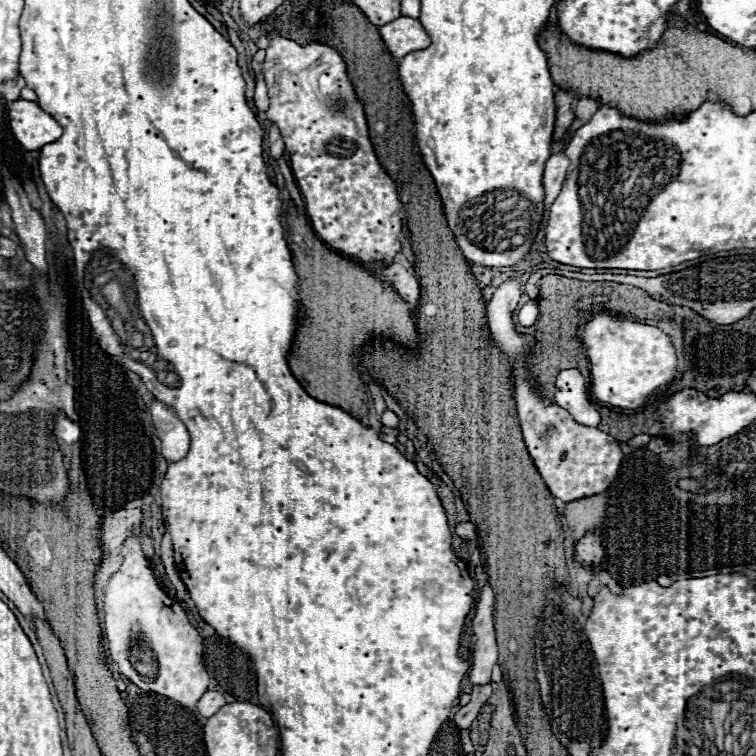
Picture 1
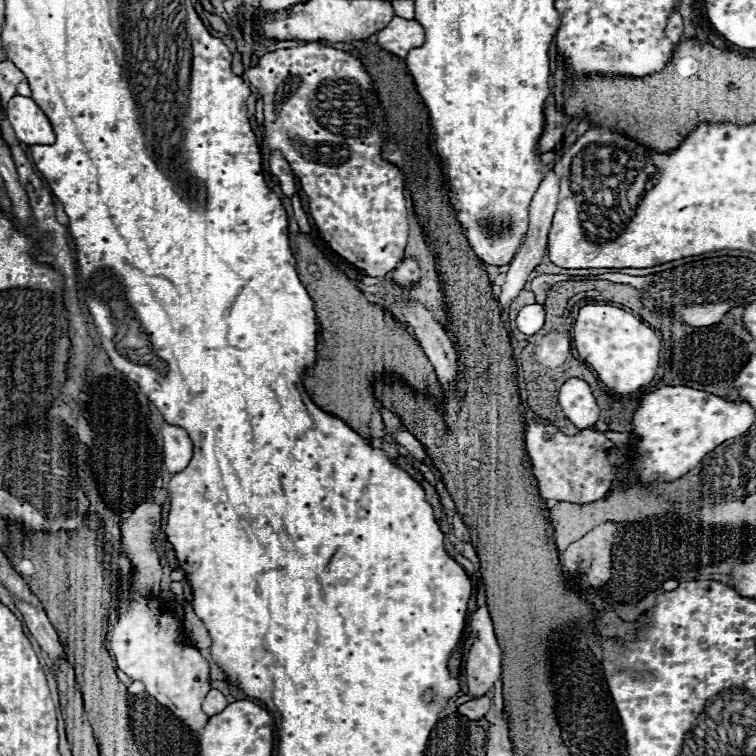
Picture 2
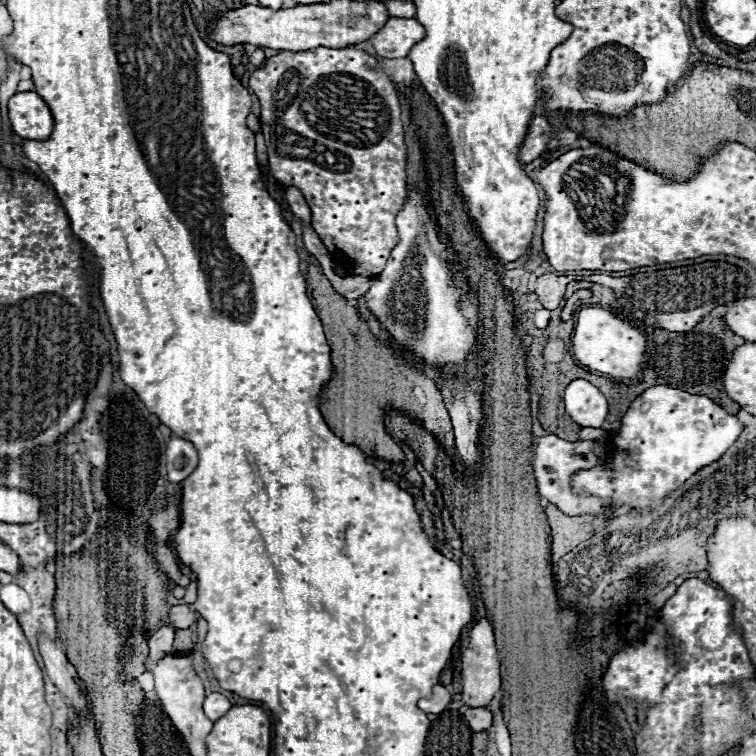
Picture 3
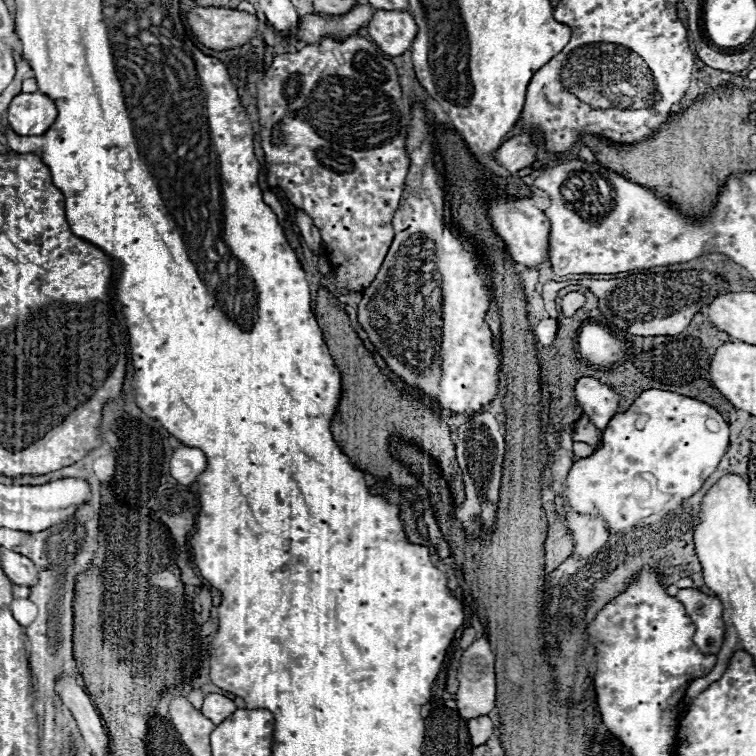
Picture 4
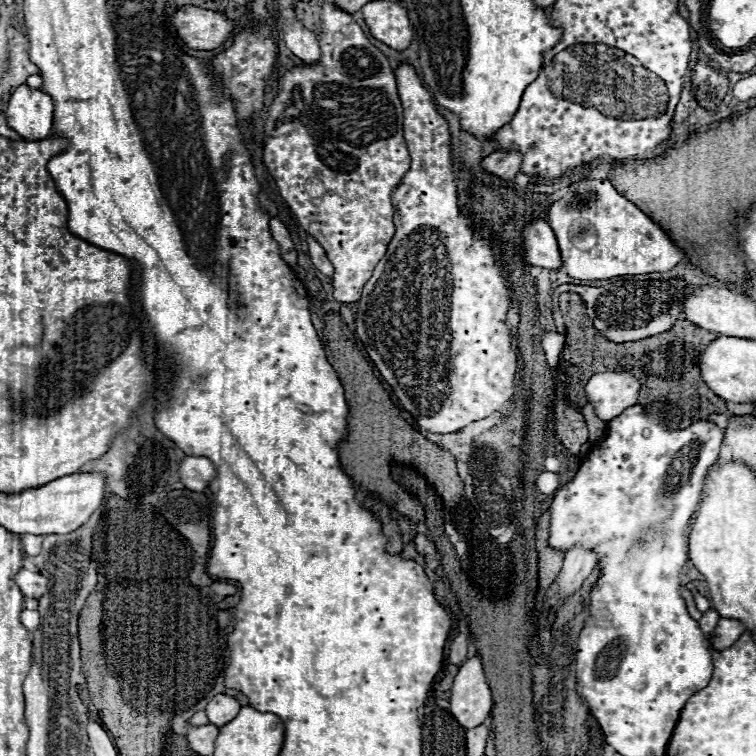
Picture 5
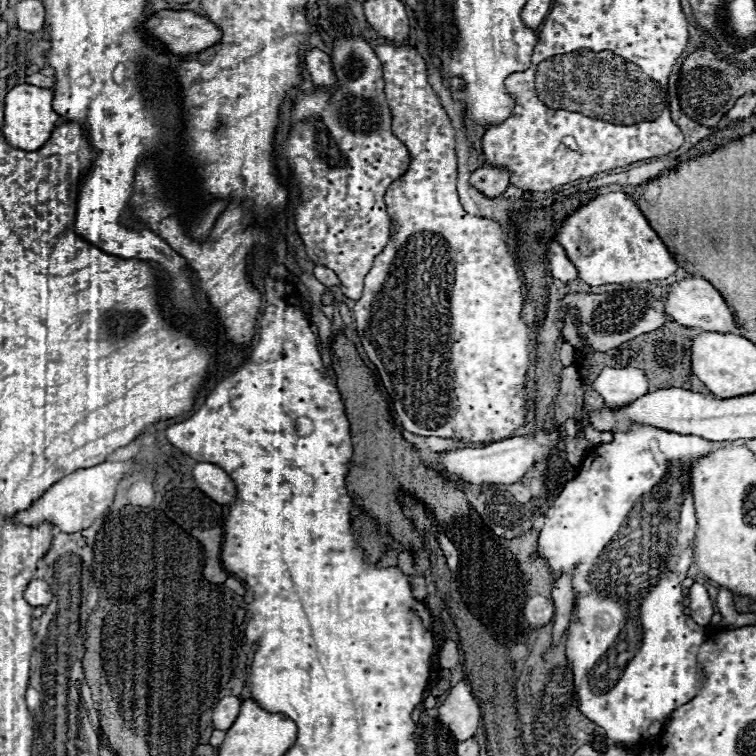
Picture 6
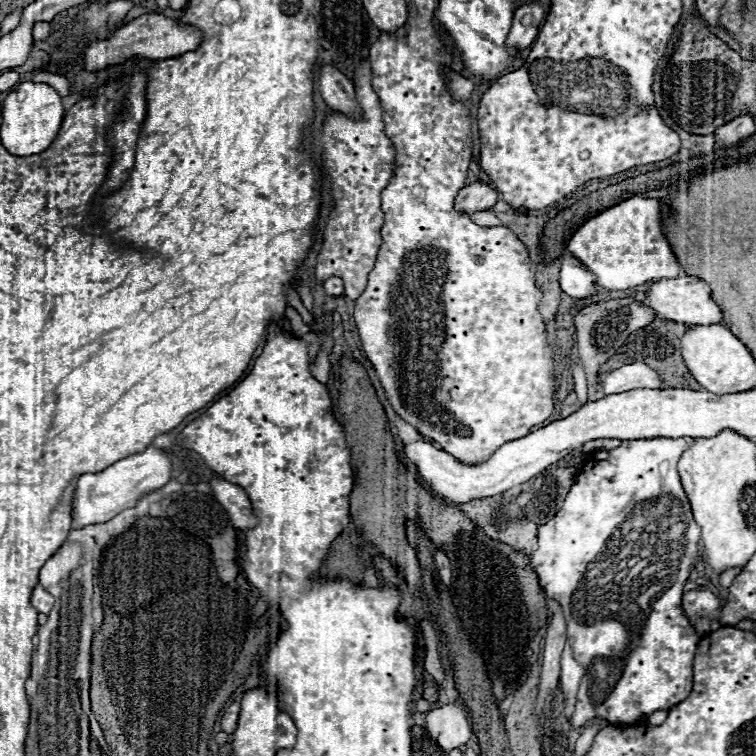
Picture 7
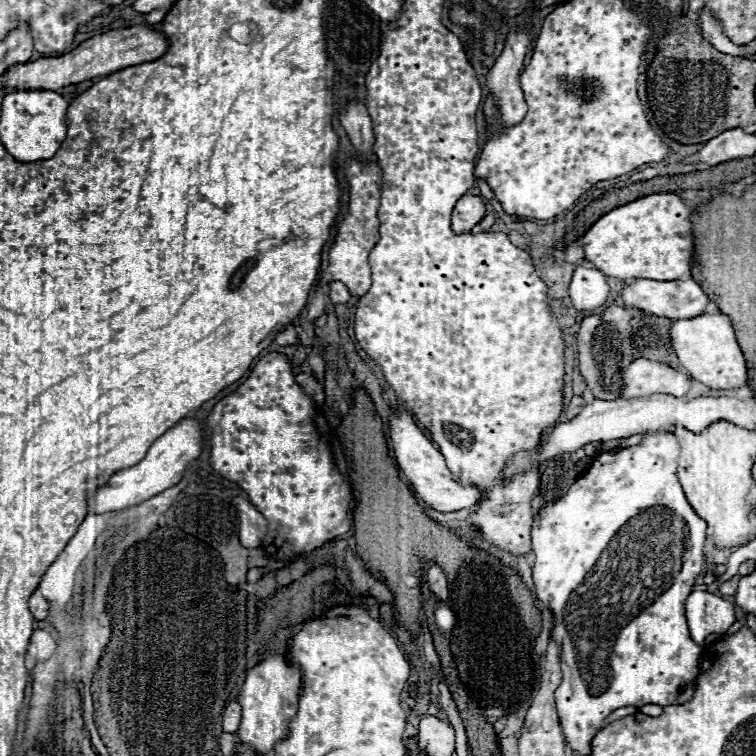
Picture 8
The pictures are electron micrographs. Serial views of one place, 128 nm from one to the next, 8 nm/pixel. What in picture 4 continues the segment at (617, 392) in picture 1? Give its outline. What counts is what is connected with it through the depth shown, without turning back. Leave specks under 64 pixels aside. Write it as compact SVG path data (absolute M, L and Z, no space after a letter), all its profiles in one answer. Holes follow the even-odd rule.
M584 324L578 334L580 356L598 368L610 368L626 356L626 340L612 334L608 328L598 324Z

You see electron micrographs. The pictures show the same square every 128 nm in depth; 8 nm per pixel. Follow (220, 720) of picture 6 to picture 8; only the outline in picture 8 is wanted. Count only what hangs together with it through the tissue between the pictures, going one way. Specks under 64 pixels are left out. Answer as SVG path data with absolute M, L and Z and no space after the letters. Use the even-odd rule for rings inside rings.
M232 700L226 710L224 710L224 732L236 732L238 726L240 726L240 720L242 720L242 712L240 712L240 704L236 700Z

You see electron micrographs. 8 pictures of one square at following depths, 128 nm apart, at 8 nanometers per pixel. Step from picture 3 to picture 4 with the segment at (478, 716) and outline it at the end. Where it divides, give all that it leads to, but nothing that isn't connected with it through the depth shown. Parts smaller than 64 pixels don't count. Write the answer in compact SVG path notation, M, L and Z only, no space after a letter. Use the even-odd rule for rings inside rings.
M488 716L472 718L472 720L468 720L468 732L470 732L472 744L482 746L492 736L492 720Z

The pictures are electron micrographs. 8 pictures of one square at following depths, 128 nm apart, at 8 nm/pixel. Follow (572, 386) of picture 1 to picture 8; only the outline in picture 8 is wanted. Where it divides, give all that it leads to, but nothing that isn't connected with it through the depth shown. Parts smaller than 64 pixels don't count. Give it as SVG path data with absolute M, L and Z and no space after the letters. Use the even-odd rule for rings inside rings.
M638 358L624 370L624 398L646 398L652 394L670 394L686 396L692 386L692 378L686 372L680 372L664 362Z

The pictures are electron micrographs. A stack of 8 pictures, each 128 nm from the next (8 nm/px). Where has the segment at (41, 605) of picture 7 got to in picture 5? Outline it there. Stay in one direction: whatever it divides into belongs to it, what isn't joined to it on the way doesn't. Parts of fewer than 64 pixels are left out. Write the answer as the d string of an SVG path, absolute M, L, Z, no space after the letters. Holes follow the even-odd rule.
M22 568L16 574L16 582L18 582L20 590L24 592L24 596L28 596L28 598L40 600L44 596L44 590L48 590L48 580L40 572L32 572L26 568Z

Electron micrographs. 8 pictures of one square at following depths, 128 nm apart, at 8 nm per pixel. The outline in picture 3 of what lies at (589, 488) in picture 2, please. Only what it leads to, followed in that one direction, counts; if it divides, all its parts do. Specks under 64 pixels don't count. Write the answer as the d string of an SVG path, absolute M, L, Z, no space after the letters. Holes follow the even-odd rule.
M554 434L544 436L538 440L536 450L534 450L534 474L536 474L536 482L538 482L538 492L542 498L546 498L548 502L556 504L564 514L600 514L602 506L600 500L594 496L588 498L580 498L572 492L570 486L570 476L578 470L586 470L586 468L594 468L600 458L592 452L594 442L592 440L584 440L584 442L566 442Z

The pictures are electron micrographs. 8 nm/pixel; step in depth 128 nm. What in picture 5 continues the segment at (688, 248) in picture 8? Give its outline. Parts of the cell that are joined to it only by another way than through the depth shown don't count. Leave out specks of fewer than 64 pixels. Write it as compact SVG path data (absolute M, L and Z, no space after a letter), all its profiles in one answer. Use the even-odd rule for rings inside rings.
M582 180L574 194L566 194L556 200L548 212L548 222L552 216L552 230L560 244L560 254L564 260L564 270L568 276L578 280L608 280L628 274L654 274L668 272L682 262L684 254L678 250L672 240L656 226L638 206L626 200L608 180Z

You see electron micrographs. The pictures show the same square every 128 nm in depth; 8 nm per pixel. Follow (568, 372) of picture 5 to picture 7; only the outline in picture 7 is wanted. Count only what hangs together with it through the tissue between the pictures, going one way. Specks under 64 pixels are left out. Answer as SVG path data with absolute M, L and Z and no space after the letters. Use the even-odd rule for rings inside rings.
M656 318L652 324L648 324L646 328L636 330L630 340L616 352L616 356L612 356L604 366L602 366L602 374L620 368L624 364L630 362L646 362L650 368L654 368L662 378L664 378L664 388L686 388L686 386L694 386L694 390L700 390L702 386L692 378L692 374L688 372L688 368L684 366L684 360L680 356L680 336L688 330L686 324L676 324L672 320L660 320Z

